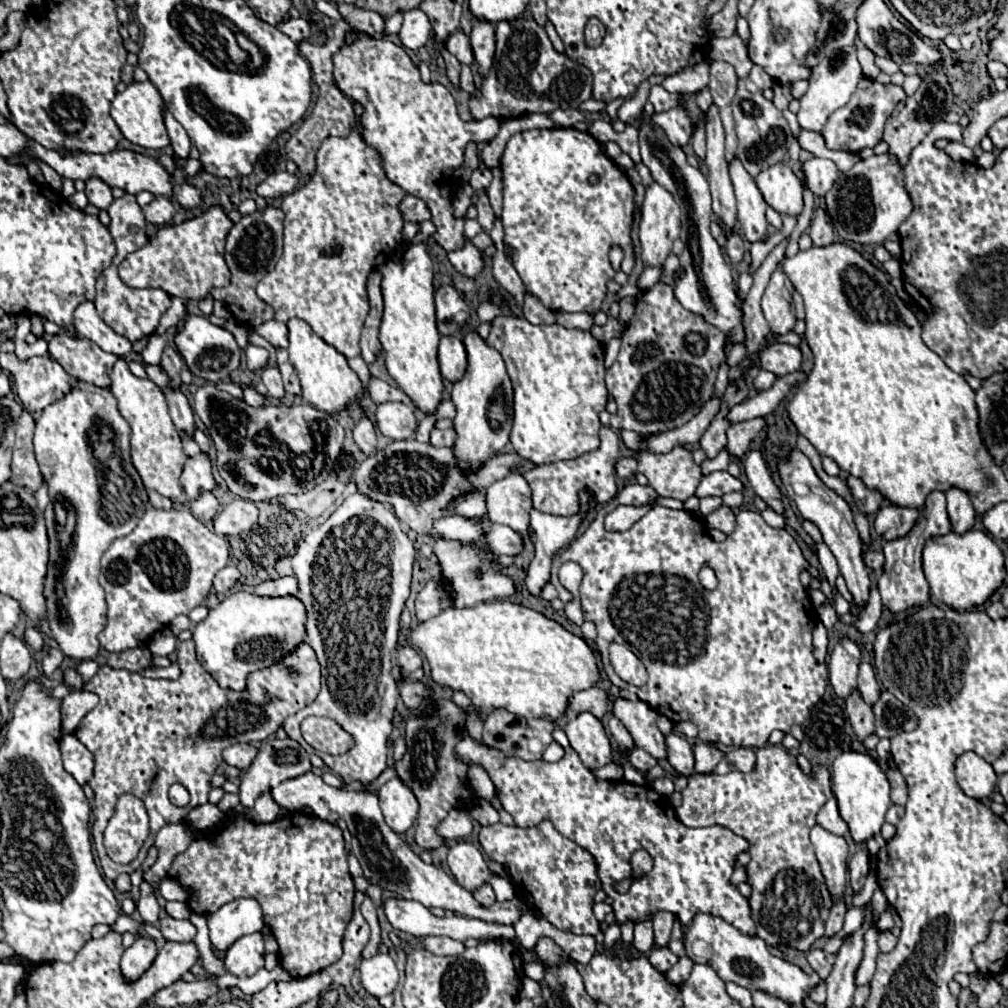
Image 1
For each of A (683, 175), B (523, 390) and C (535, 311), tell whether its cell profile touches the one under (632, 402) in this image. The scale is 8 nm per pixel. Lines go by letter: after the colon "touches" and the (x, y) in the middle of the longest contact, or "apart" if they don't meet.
A: touches (697, 314)
B: touches (604, 381)
C: apart

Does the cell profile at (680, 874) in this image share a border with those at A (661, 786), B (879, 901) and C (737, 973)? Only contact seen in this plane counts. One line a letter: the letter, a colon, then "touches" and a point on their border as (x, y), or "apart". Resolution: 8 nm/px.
A: touches (658, 792)
B: apart
C: touches (723, 920)

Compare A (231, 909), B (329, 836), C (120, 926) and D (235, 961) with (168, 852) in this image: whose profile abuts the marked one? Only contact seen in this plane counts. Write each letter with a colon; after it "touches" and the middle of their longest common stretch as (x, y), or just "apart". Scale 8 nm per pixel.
A: apart
B: touches (182, 852)
C: apart
D: apart

